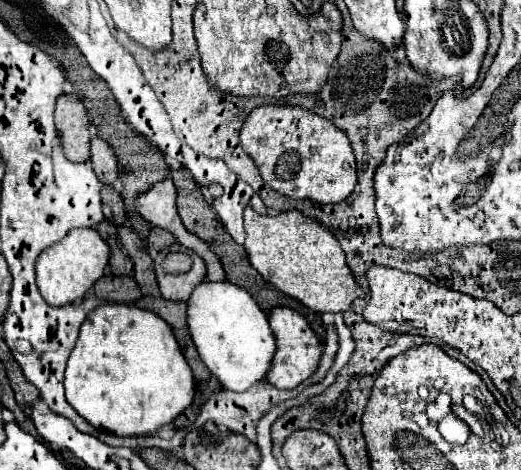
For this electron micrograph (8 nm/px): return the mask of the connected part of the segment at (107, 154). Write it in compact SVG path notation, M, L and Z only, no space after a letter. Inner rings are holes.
M94 137L90 153L92 153L90 163L92 163L94 173L100 179L100 183L112 185L118 179L118 161L116 161L114 151L108 147L106 141L102 141L102 139L98 141L98 137Z

